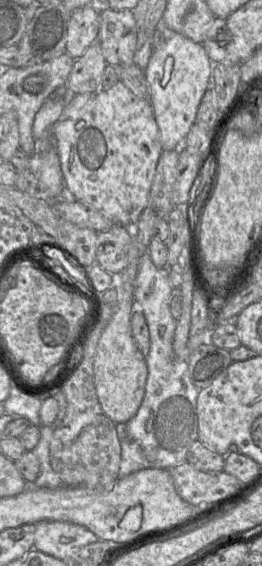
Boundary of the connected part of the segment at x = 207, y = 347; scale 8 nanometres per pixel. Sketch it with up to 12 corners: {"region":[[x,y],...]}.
{"region":[[201,344],[187,357],[203,389],[231,363],[229,350]]}

